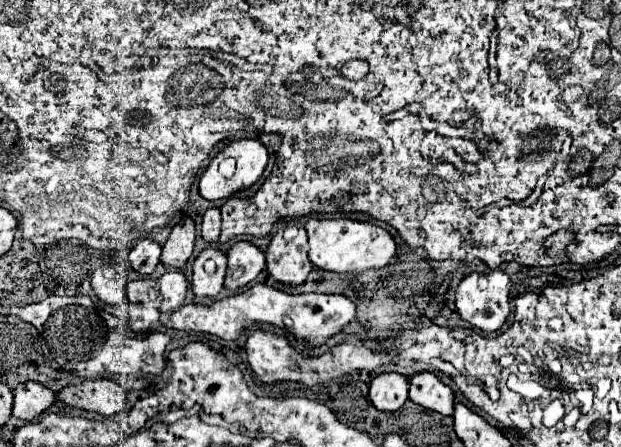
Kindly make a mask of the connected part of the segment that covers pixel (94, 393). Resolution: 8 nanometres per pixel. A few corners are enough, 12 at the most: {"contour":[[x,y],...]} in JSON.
{"contour":[[97,378],[63,388],[59,400],[113,416],[127,393],[115,380]]}

